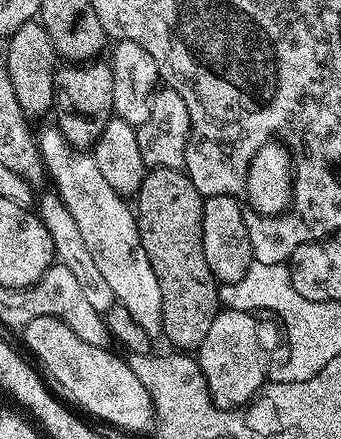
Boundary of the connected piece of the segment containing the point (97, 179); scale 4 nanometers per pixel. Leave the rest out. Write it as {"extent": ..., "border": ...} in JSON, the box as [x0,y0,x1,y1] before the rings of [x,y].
{"extent":[35,125,163,339],"border":[[[49,125],[41,132],[37,131],[35,138],[48,178],[51,183],[53,179],[57,196],[79,225],[80,236],[104,280],[111,285],[116,302],[129,311],[137,325],[152,339],[158,338],[163,331],[163,293],[159,293],[159,281],[151,269],[149,255],[143,249],[134,208],[130,204],[128,207],[122,195],[107,185],[107,177],[99,173],[99,165],[95,165],[92,154],[71,146],[58,127]]]}

